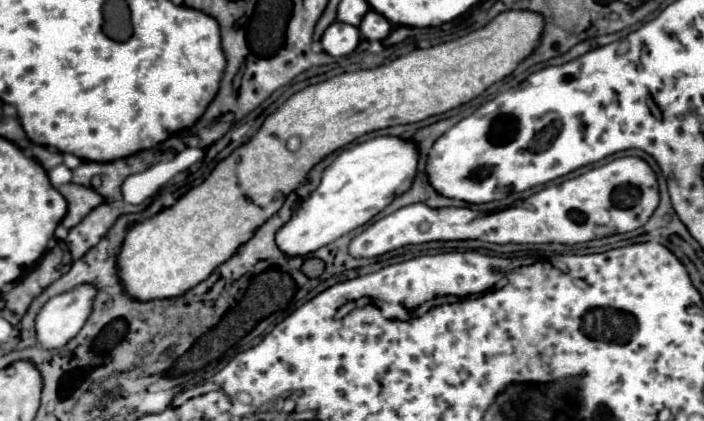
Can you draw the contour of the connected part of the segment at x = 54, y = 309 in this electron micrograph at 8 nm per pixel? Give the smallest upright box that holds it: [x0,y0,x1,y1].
[35,287,95,349]

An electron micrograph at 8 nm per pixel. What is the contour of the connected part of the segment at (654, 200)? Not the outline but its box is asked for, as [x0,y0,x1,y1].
[349,157,659,257]

